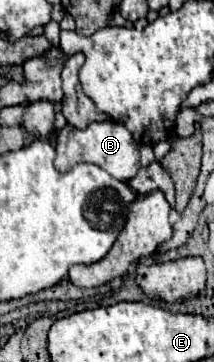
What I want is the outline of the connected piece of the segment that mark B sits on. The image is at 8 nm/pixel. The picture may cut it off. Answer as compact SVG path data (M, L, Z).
M104 121L104 123L90 123L86 129L76 129L72 125L66 125L58 137L56 137L56 159L54 167L60 173L70 171L76 163L94 163L102 169L106 169L112 177L120 181L130 181L138 169L140 169L140 151L138 143L132 139L130 131L116 123L116 121Z

